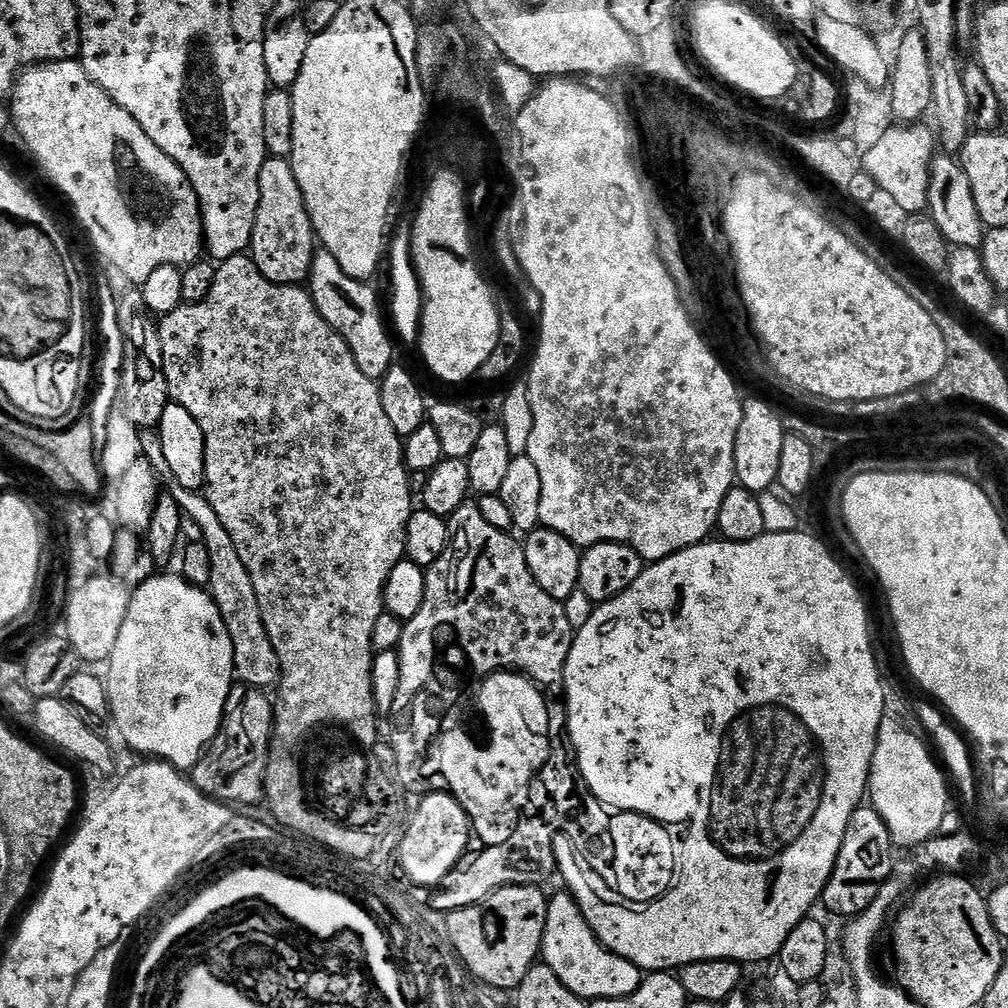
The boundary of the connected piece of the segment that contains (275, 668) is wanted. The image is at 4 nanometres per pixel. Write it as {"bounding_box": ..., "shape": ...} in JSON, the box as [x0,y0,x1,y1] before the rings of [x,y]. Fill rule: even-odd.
{"bounding_box":[166,479,280,690],"shape":[[[173,479],[167,481],[166,492],[173,496],[183,515],[196,523],[200,531],[199,539],[206,546],[206,554],[210,554],[210,582],[207,591],[222,614],[222,622],[226,622],[226,630],[230,634],[230,642],[234,646],[235,679],[240,680],[252,690],[268,690],[280,679],[280,663],[278,654],[274,654],[274,642],[270,642],[270,634],[266,634],[266,626],[262,622],[262,610],[258,610],[258,594],[254,594],[254,582],[250,582],[250,574],[246,566],[242,566],[242,558],[238,558],[238,550],[234,547],[234,538],[226,526],[214,514],[214,506],[200,492],[186,490]]]}

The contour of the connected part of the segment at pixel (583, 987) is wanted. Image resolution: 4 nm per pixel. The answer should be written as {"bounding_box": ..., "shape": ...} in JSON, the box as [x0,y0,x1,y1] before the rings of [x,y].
{"bounding_box":[540,890,642,1002],"shape":[[[560,890],[556,897],[553,895],[548,901],[540,950],[543,963],[547,964],[550,970],[554,970],[554,974],[558,974],[562,986],[566,986],[566,990],[570,990],[585,1002],[634,994],[642,979],[642,969],[634,966],[634,962],[611,952],[596,937],[594,930],[590,930],[582,910],[567,890]]]}

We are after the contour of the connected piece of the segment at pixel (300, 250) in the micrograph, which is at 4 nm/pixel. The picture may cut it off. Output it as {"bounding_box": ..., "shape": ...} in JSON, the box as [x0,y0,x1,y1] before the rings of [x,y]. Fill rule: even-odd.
{"bounding_box":[250,158,318,285],"shape":[[[284,158],[268,159],[262,166],[262,174],[258,174],[258,190],[260,201],[250,249],[252,261],[270,282],[303,285],[312,273],[318,241],[291,163]]]}

